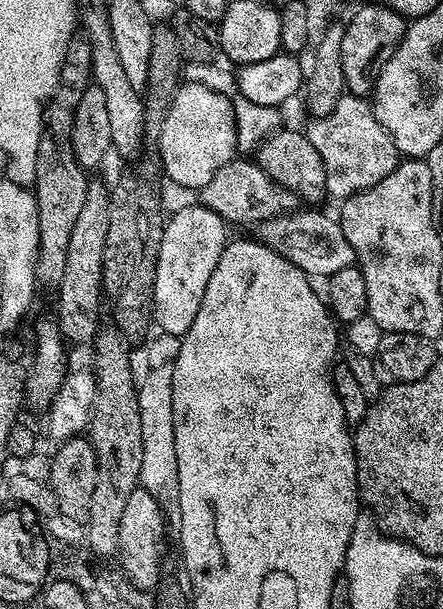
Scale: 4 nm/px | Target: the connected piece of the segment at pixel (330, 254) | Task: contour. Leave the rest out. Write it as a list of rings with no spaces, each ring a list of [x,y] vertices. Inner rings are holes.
[[[294,210],[283,216],[260,220],[255,226],[256,240],[263,246],[275,250],[275,254],[287,258],[287,262],[299,266],[299,270],[306,272],[310,278],[328,278],[335,274],[335,270],[354,267],[351,242],[347,242],[340,223],[334,217],[332,220],[331,217],[317,212],[321,210],[301,211]]]

